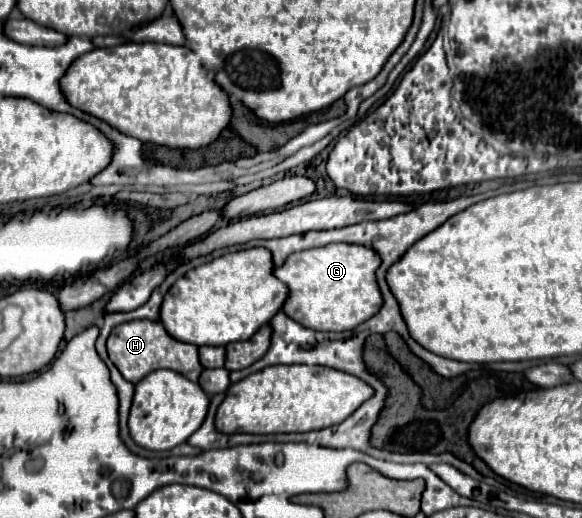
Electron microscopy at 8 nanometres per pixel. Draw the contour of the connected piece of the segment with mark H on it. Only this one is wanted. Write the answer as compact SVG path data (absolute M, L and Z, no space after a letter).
M136 320L136 322L126 322L116 326L108 336L108 356L114 362L114 366L120 370L120 374L132 384L138 384L146 374L160 368L174 370L184 378L198 382L198 376L204 370L200 366L196 346L174 340L172 336L168 336L168 332L160 322L152 322L152 320Z

